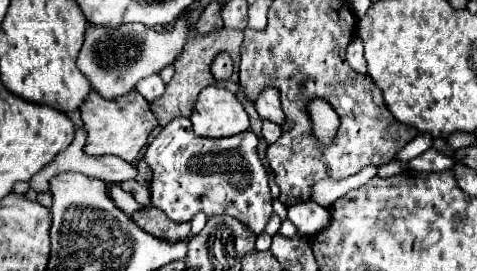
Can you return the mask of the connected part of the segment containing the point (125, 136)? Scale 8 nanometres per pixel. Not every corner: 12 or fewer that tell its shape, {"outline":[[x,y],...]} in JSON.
{"outline":[[137,90],[79,106],[87,156],[135,162],[157,126]]}

